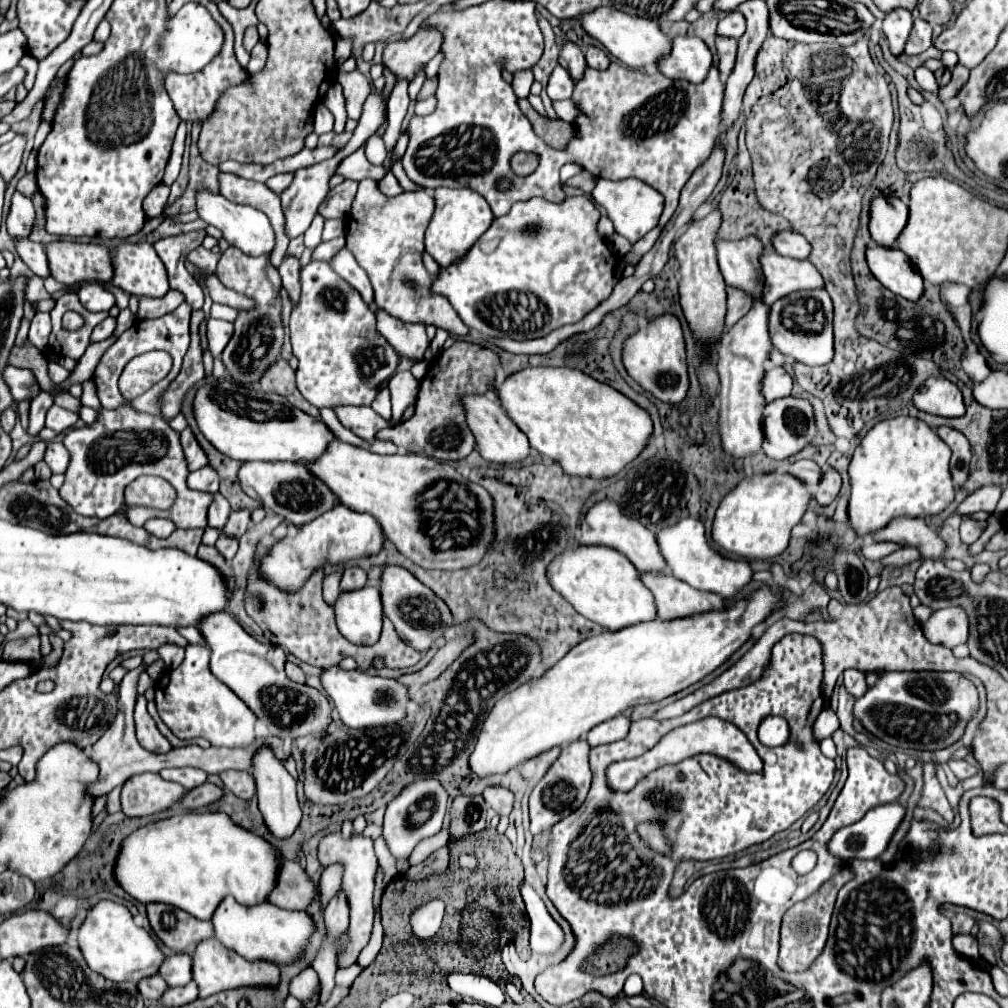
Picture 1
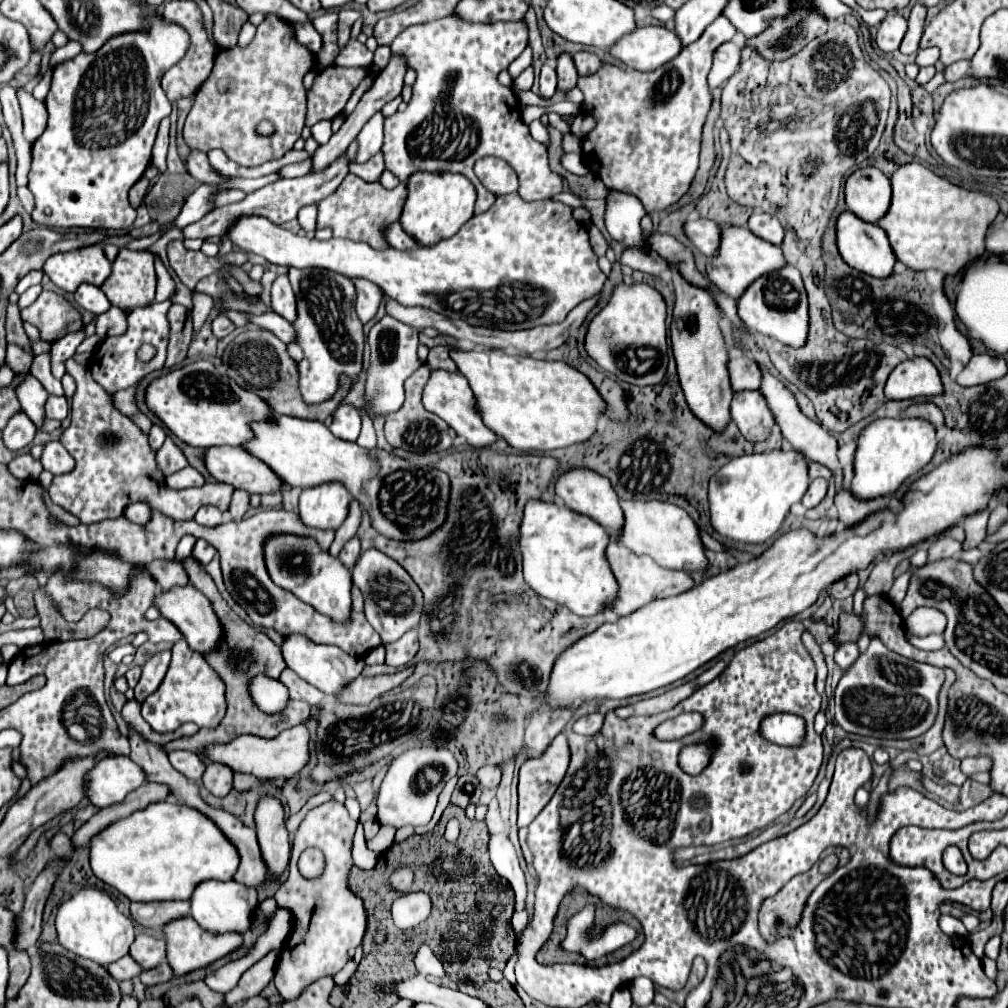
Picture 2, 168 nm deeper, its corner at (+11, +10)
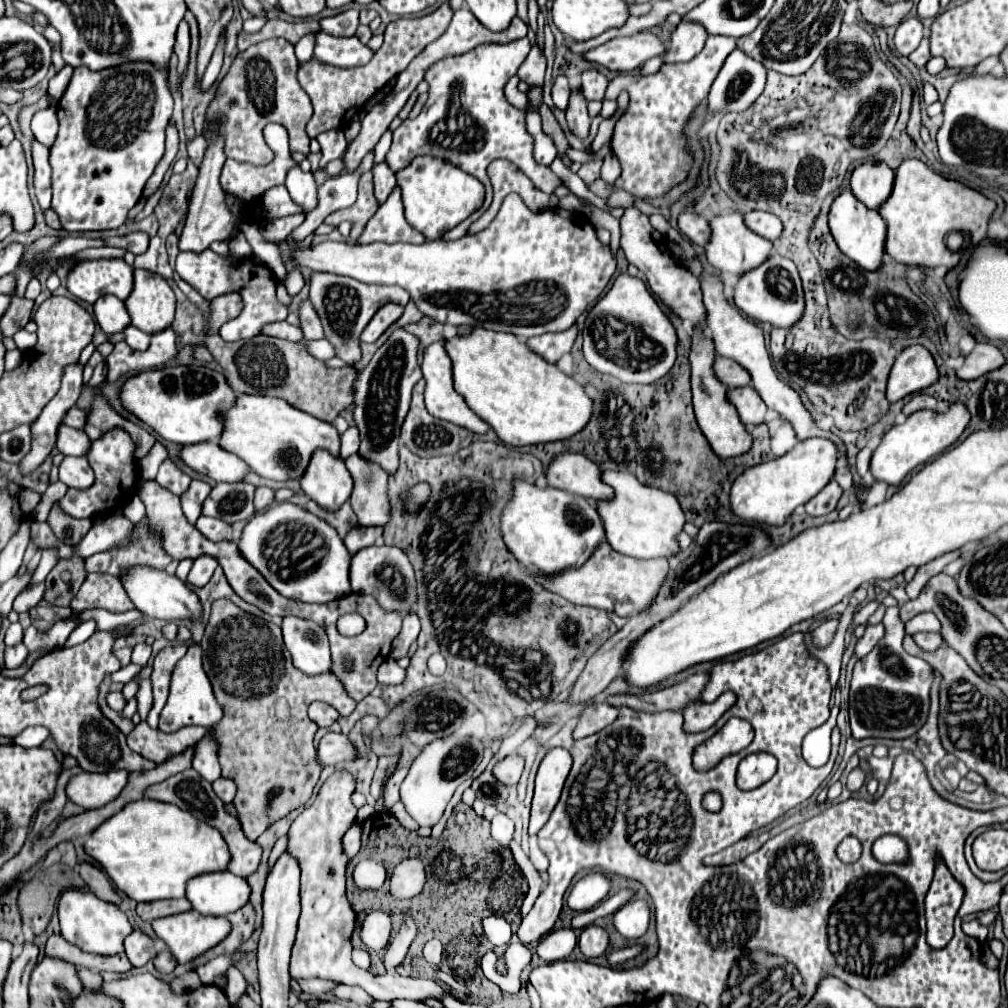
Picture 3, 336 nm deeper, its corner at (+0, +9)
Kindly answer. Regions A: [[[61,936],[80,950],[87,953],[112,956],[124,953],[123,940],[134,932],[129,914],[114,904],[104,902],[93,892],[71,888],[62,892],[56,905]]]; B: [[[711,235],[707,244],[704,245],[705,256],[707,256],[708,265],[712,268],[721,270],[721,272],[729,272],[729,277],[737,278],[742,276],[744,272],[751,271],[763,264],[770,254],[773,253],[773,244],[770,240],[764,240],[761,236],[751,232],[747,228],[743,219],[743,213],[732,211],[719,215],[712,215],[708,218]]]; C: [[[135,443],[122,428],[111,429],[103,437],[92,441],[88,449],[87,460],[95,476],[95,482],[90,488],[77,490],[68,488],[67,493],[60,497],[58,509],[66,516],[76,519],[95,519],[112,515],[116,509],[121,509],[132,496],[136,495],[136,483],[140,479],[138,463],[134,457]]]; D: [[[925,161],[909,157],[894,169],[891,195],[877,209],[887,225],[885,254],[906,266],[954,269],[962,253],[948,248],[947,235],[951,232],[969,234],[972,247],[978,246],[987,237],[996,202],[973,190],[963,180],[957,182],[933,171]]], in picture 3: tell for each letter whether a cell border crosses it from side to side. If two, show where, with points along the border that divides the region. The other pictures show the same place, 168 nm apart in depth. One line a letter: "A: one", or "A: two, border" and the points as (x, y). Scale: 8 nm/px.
A: one
B: one
C: one
D: one

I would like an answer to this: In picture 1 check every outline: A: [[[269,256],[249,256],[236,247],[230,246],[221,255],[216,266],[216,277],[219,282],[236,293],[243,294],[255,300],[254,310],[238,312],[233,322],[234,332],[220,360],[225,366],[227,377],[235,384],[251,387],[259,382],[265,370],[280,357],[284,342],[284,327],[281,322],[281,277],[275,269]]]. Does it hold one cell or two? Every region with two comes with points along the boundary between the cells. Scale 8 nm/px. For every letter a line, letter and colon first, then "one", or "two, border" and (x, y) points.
A: one

